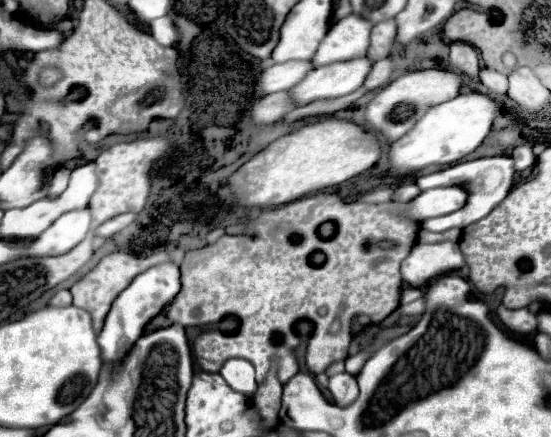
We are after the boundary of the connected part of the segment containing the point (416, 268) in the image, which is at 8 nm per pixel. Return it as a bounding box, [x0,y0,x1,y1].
[402,242,464,288]

